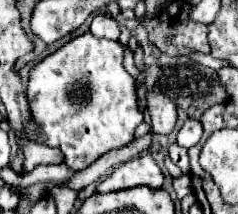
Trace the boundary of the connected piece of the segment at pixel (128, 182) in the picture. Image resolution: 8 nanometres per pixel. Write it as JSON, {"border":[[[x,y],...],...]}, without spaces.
{"border":[[[144,153],[126,163],[120,163],[102,183],[96,185],[96,191],[108,193],[108,191],[120,191],[120,189],[138,187],[138,185],[160,189],[162,183],[164,183],[162,169],[158,167],[158,163],[150,153]]]}

